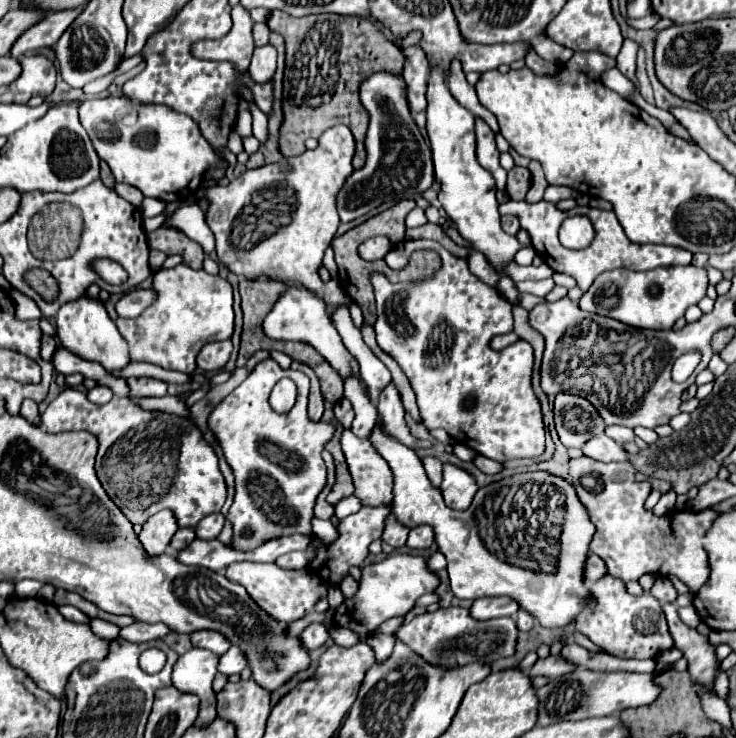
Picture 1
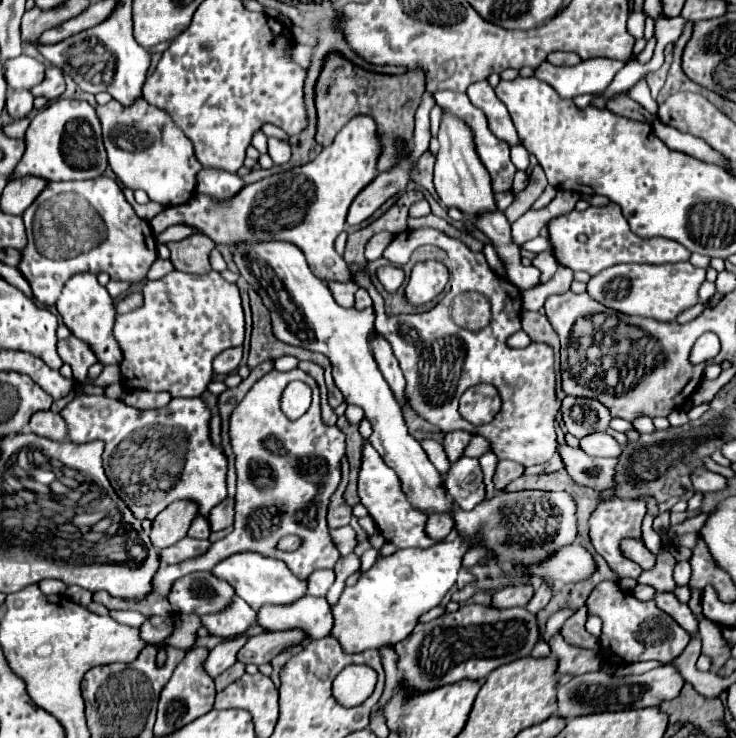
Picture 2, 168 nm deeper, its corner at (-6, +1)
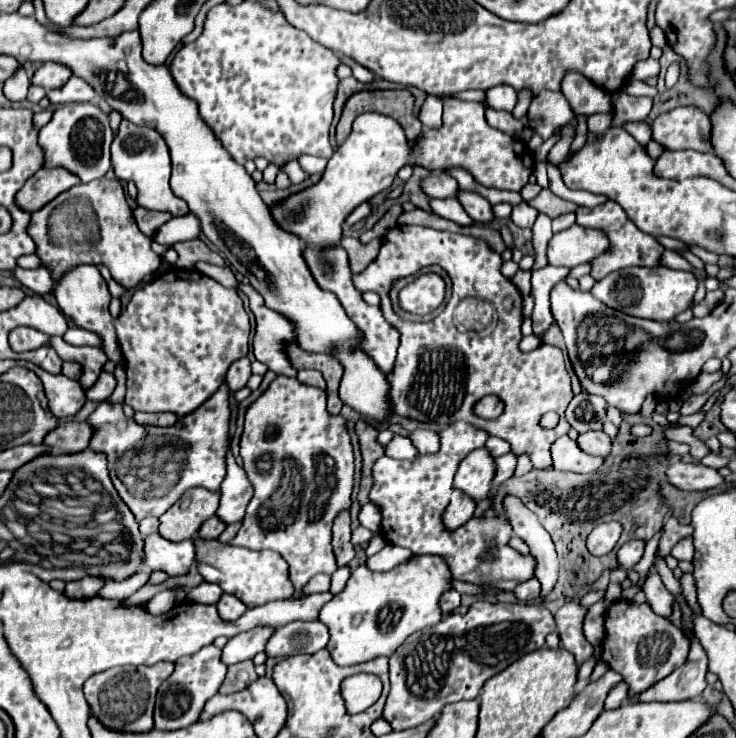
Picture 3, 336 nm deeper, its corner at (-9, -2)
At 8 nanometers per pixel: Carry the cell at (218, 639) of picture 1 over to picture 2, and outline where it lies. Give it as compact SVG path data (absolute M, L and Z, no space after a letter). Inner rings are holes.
M234 598L234 604L230 604L226 612L202 616L202 624L208 628L208 632L222 638L240 636L250 624L254 624L254 620L256 612L242 598Z

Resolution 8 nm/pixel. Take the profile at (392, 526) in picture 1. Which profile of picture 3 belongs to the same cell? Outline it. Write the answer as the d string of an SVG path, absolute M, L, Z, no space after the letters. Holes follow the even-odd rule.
M453 423L439 433L441 449L437 455L421 455L417 461L397 461L379 457L373 465L371 503L381 509L381 533L391 545L401 545L417 555L441 555L449 561L453 579L513 591L519 583L535 577L537 561L533 555L521 555L509 547L512 527L505 514L471 519L455 531L445 531L441 513L449 505L453 480L459 463L475 449L485 445L487 433L469 427L469 423Z

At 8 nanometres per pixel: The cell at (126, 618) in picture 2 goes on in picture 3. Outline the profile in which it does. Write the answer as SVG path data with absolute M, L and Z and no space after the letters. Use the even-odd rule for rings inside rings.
M161 591L161 593L157 593L155 597L151 597L147 603L145 603L145 609L149 611L149 613L153 613L153 615L159 615L159 613L165 613L165 611L169 611L173 605L175 605L175 601L177 599L183 599L185 597L185 591L181 591L181 593L171 593L171 591Z

